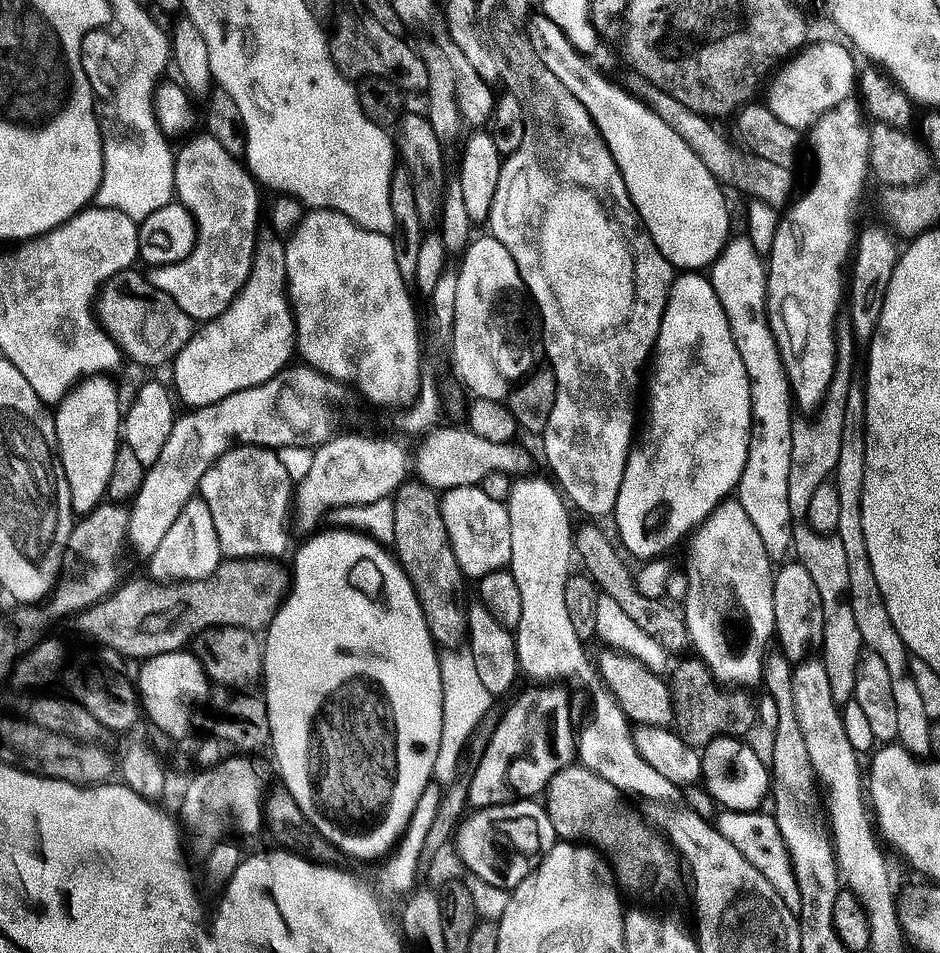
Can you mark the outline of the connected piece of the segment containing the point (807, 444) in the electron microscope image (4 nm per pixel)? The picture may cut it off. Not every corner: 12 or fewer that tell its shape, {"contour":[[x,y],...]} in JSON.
{"contour":[[838,336],[836,373],[813,424],[793,423],[790,510],[807,517],[842,451],[858,352]]}

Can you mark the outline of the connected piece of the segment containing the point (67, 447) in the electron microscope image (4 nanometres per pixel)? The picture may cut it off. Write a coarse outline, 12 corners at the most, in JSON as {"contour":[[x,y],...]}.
{"contour":[[103,376],[55,413],[73,513],[107,497],[124,412]]}

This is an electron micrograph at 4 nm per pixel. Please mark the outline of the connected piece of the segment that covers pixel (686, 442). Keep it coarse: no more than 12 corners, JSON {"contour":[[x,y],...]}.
{"contour":[[680,274],[614,513],[667,557],[739,489],[752,387],[707,275]]}

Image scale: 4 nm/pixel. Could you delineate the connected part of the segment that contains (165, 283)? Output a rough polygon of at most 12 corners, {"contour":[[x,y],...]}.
{"contour":[[207,132],[175,155],[196,224],[149,271],[198,324],[225,313],[255,258],[259,184]]}

